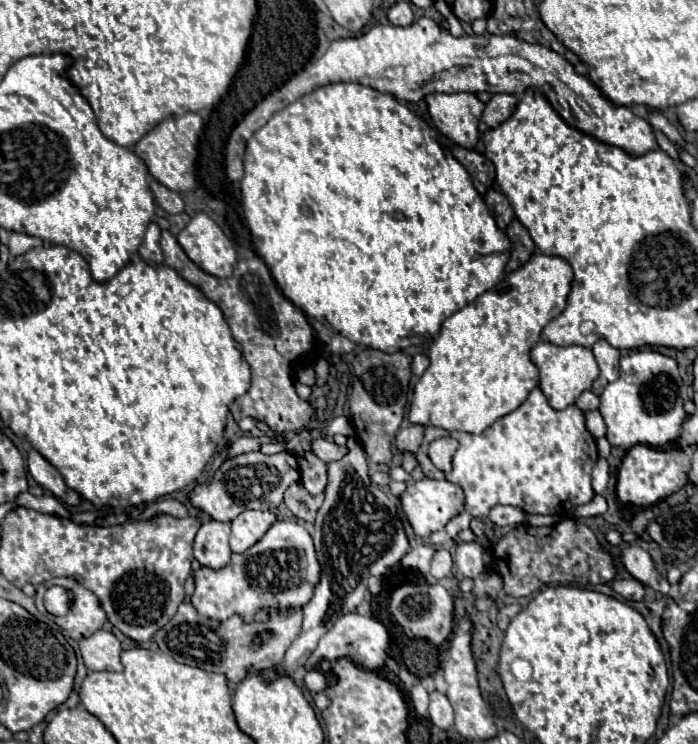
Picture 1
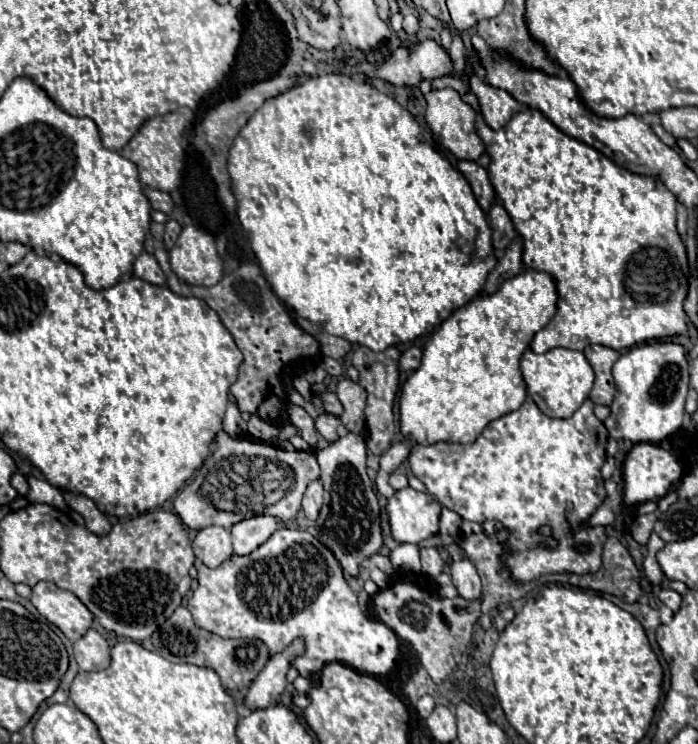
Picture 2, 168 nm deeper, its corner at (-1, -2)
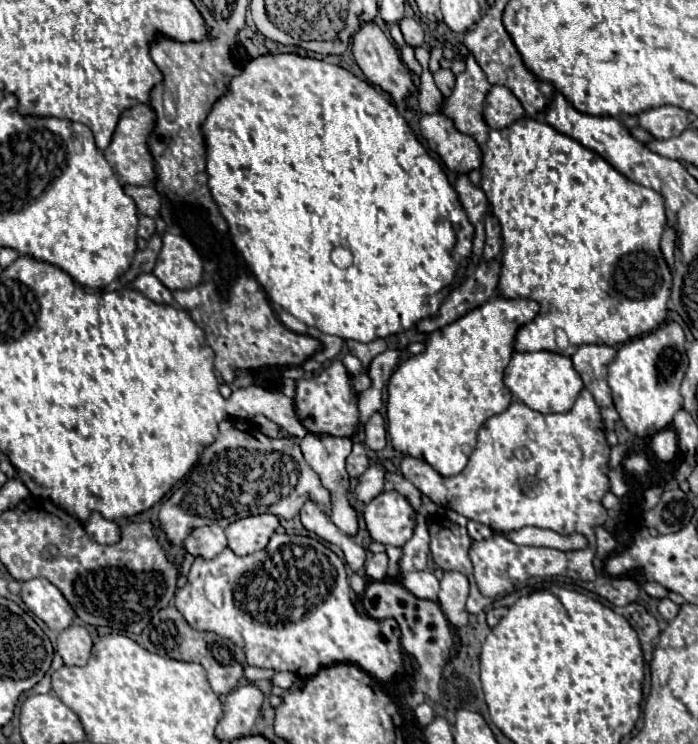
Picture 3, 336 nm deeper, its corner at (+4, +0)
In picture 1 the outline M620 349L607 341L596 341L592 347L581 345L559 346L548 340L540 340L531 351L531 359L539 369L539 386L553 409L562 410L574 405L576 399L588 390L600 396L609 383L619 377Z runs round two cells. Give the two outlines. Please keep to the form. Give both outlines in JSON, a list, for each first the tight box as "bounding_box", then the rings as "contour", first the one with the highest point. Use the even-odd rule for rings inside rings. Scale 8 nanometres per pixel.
[{"bounding_box":[531,340,600,410],"contour":[[[540,340],[531,351],[531,359],[539,369],[539,386],[553,409],[562,410],[574,405],[576,399],[588,390],[600,375],[591,348],[581,345],[559,346],[548,340]]]},{"bounding_box":[590,340,623,396],"contour":[[[605,340],[596,341],[590,348],[600,369],[600,375],[592,385],[592,392],[600,396],[607,385],[619,377],[620,358],[623,353]]]}]

